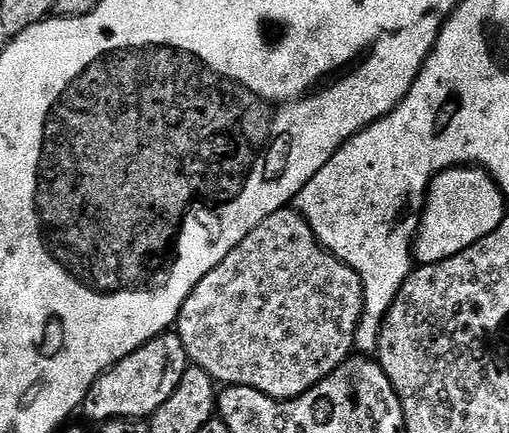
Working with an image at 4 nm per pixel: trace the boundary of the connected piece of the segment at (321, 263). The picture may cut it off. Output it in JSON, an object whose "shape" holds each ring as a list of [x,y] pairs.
{"shape":[[[287,206],[276,210],[276,214],[264,218],[264,222],[260,222],[260,226],[256,226],[256,230],[252,230],[248,238],[244,238],[244,242],[240,242],[240,246],[236,246],[232,254],[224,258],[224,262],[220,262],[220,266],[208,270],[208,274],[200,278],[200,282],[194,287],[192,294],[188,294],[180,310],[176,331],[180,342],[184,342],[187,361],[193,367],[204,370],[219,385],[232,388],[248,386],[252,390],[260,390],[260,394],[268,394],[277,400],[291,400],[319,384],[325,376],[332,374],[332,370],[336,370],[344,361],[350,359],[355,351],[354,335],[363,310],[364,286],[356,270],[352,270],[352,266],[340,262],[340,258],[333,256],[316,238],[316,234],[312,234],[312,226],[308,226],[306,219],[293,207]]]}

